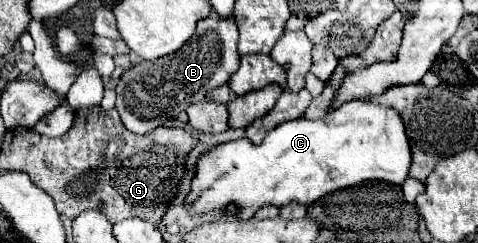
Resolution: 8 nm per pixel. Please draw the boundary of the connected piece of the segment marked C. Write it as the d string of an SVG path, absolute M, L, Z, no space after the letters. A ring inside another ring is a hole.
M352 100L318 120L296 118L296 120L278 124L272 132L268 132L262 144L248 144L248 140L242 138L242 140L226 142L212 148L198 160L198 172L196 172L196 178L192 180L192 190L186 196L186 204L190 206L192 212L204 214L204 212L224 212L224 208L234 202L240 206L240 210L234 212L234 216L240 216L244 220L244 218L252 218L256 210L266 204L284 206L296 200L308 206L334 190L348 188L368 180L404 184L404 180L408 178L410 162L412 162L410 142L406 136L402 116L394 108L388 108L382 104Z

